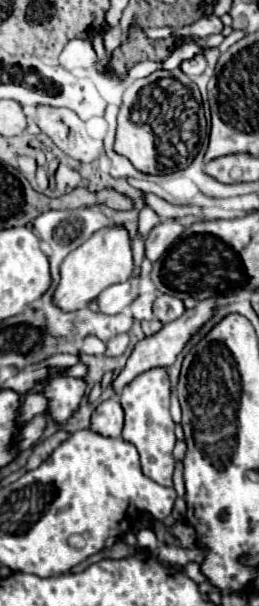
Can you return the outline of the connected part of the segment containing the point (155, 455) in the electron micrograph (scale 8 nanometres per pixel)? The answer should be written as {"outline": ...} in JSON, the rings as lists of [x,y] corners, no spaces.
{"outline":[[[156,367],[138,375],[132,383],[128,383],[120,391],[118,401],[124,409],[122,439],[138,449],[142,473],[158,485],[172,487],[172,471],[174,471],[172,449],[176,437],[174,437],[174,421],[170,417],[170,381],[166,369]]]}

